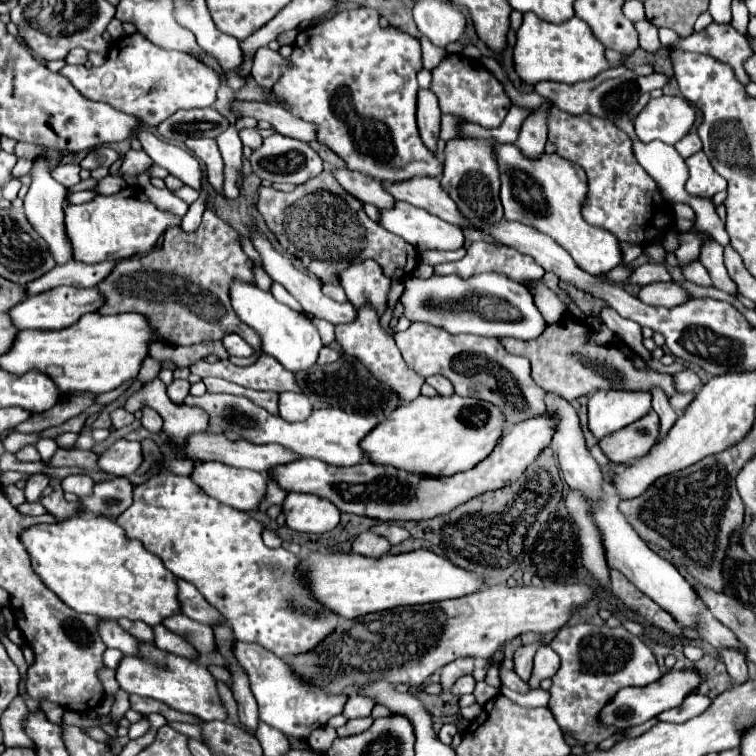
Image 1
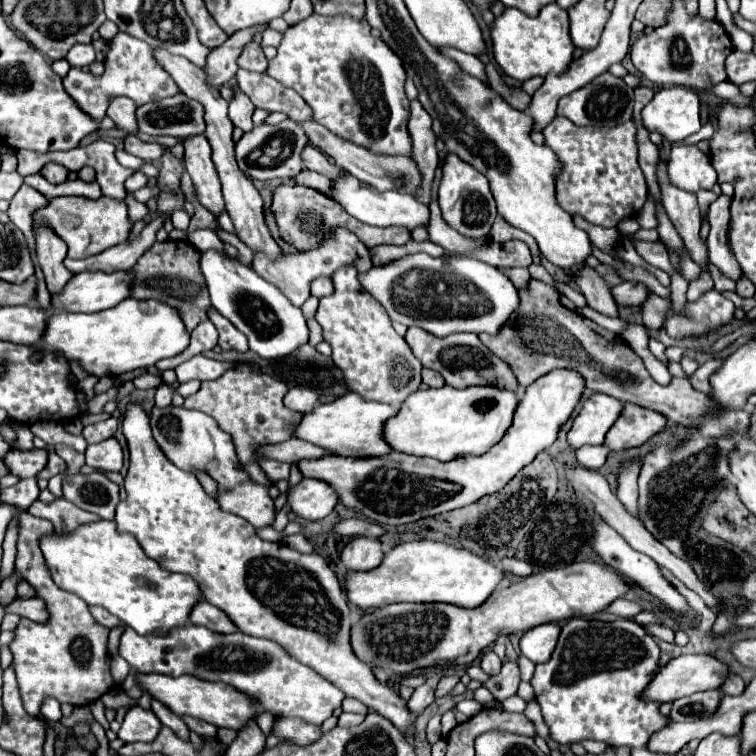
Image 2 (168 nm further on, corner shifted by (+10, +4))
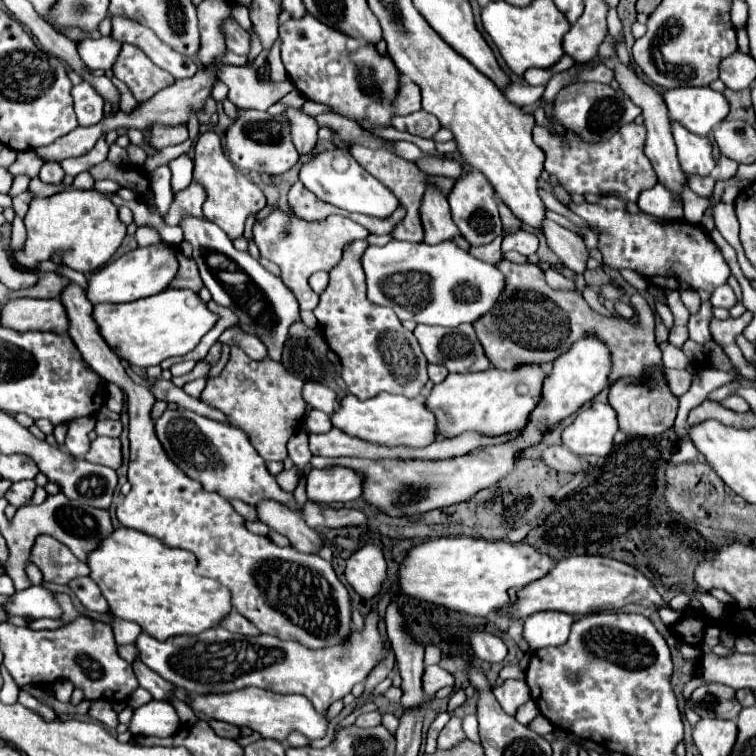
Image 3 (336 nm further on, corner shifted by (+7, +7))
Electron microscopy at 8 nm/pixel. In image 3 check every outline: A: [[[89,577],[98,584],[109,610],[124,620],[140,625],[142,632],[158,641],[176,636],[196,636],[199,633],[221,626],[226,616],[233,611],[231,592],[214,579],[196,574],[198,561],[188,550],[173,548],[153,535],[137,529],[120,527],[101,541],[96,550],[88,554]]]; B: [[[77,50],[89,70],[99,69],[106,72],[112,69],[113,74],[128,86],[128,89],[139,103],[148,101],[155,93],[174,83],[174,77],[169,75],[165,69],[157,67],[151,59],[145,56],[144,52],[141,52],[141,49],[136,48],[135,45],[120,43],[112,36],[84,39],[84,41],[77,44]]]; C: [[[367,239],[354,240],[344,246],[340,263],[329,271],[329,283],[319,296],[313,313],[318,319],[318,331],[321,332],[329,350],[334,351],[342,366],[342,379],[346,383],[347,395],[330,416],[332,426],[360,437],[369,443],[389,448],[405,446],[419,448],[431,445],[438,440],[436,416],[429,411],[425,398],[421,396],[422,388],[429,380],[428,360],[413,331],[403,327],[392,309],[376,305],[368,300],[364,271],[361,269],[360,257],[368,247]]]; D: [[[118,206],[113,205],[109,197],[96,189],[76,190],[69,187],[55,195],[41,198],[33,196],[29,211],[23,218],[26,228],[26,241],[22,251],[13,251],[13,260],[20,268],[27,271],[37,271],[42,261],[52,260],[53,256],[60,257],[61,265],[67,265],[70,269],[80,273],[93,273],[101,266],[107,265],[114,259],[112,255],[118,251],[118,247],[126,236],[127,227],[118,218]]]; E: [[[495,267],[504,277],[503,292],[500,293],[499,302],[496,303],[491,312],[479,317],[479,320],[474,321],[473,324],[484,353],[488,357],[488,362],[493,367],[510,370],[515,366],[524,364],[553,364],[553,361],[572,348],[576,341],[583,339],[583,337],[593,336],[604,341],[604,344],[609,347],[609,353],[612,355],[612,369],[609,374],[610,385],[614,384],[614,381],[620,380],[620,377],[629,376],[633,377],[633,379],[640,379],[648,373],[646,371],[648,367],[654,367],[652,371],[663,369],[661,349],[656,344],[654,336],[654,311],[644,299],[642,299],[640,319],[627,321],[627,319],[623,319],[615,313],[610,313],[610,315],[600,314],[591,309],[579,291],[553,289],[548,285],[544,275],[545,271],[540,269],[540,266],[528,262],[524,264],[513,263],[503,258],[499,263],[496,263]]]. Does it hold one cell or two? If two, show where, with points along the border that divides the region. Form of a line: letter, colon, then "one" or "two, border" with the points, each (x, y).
A: one
B: two, border (122, 43), (115, 63), (112, 66), (113, 69)
C: two, border (348, 392), (361, 399), (370, 398), (379, 392), (385, 391), (409, 397), (421, 397)
D: one
E: one

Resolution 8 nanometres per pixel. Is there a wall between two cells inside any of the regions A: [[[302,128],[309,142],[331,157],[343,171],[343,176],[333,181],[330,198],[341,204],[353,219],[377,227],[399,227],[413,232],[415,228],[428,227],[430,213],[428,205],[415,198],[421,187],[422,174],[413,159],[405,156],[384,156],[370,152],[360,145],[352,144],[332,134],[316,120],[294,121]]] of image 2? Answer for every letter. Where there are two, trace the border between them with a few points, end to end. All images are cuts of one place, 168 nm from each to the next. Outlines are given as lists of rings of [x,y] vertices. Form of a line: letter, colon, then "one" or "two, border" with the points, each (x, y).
A: two, border (343, 174), (346, 172), (350, 173), (379, 190), (399, 191), (414, 197)

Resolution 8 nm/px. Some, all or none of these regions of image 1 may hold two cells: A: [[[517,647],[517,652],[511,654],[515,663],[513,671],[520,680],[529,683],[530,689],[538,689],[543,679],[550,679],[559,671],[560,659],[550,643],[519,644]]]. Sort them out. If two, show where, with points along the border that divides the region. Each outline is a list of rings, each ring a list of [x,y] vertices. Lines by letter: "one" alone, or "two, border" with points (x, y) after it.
A: two, border (543, 644), (534, 653), (529, 682)

